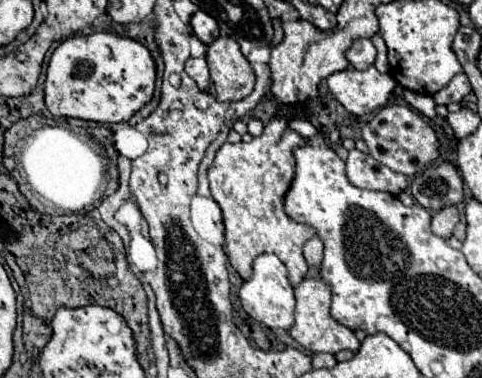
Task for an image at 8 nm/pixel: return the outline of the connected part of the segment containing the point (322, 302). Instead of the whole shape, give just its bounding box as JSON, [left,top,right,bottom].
[288,277,360,355]

